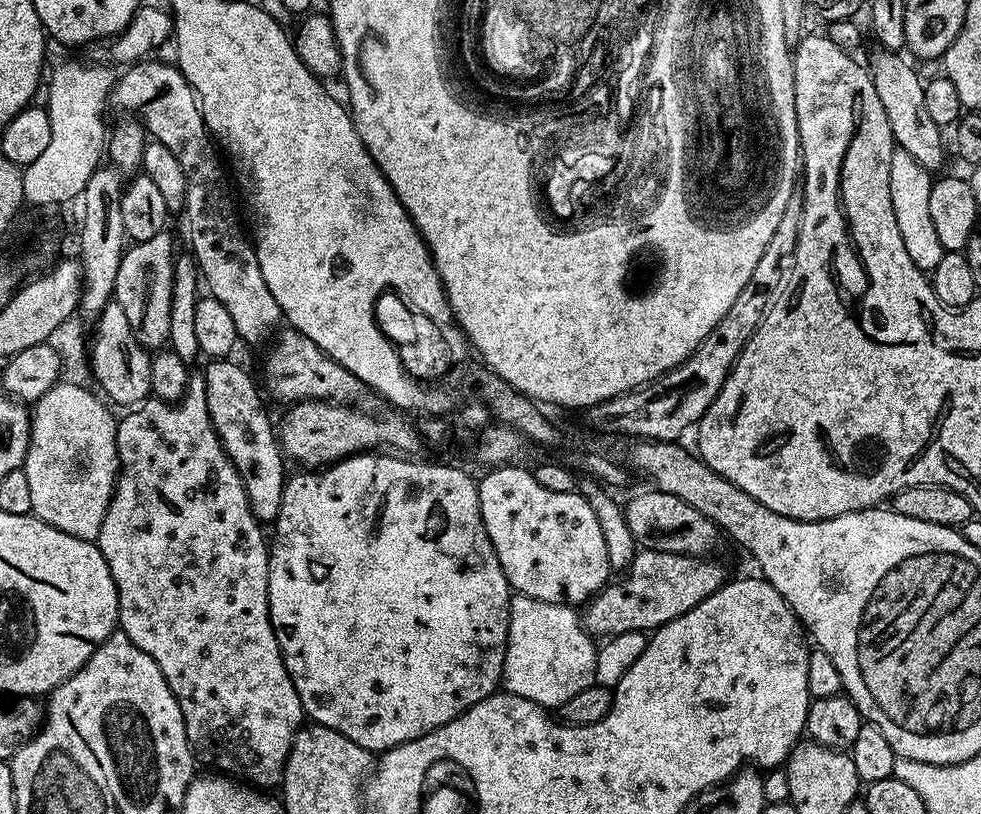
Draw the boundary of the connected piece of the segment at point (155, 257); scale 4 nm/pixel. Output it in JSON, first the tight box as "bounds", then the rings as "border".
{"bounds":[114,231,174,350],"border":[[[162,231],[154,235],[154,238],[133,243],[125,251],[121,265],[118,266],[114,298],[118,306],[122,306],[134,338],[149,350],[163,349],[170,334],[174,251],[172,252],[172,240],[168,235],[167,231]]]}

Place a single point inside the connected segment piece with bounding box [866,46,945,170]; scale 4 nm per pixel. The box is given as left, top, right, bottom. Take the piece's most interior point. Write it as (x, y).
(900, 90)

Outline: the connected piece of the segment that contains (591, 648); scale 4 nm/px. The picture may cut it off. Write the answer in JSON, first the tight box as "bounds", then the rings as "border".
{"bounds":[502,595,597,710],"border":[[[513,595],[508,601],[508,645],[504,659],[504,675],[502,684],[507,691],[515,696],[526,698],[540,705],[545,710],[559,709],[574,694],[586,690],[596,683],[596,653],[597,645],[589,636],[577,609],[571,604],[555,604],[542,602],[538,598]]]}

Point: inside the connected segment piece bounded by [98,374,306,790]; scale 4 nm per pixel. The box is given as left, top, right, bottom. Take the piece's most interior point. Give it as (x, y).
(188, 557)

